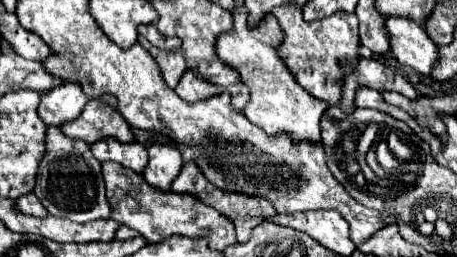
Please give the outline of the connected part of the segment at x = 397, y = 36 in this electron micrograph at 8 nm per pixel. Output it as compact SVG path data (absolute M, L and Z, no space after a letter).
M388 17L384 27L390 39L390 51L398 63L408 65L422 75L430 75L432 65L438 61L438 47L430 41L422 25L408 17Z

